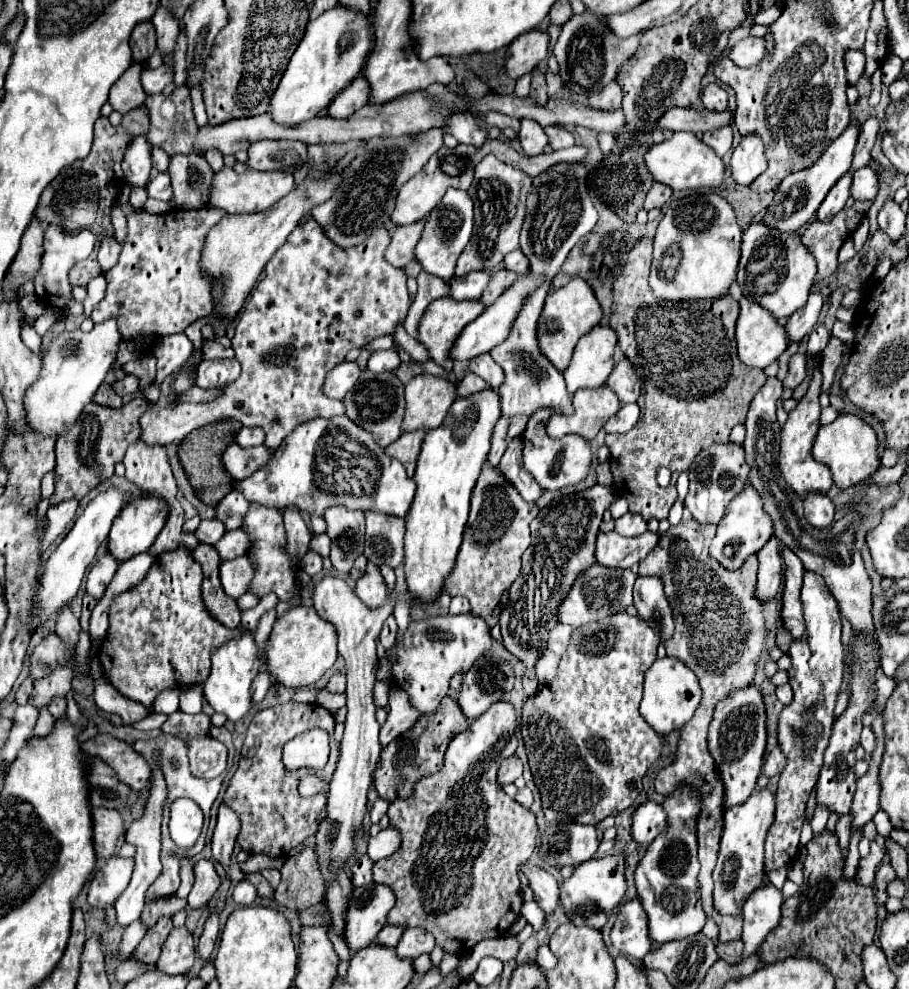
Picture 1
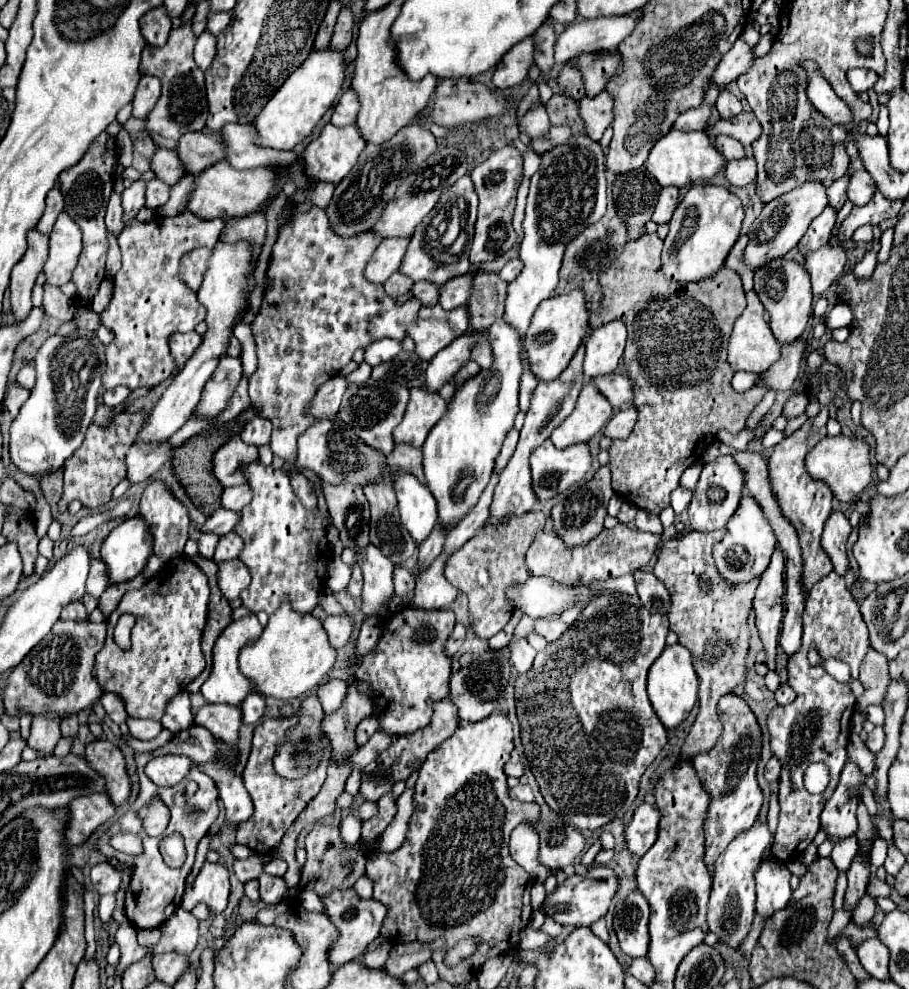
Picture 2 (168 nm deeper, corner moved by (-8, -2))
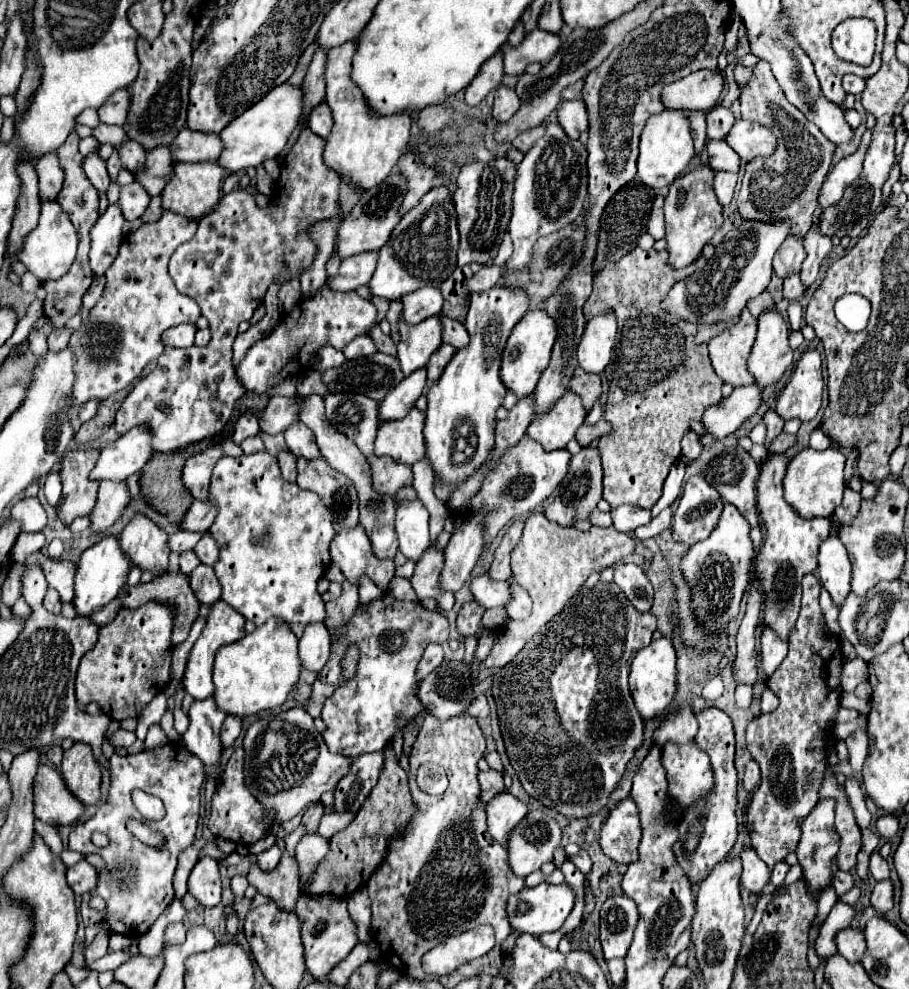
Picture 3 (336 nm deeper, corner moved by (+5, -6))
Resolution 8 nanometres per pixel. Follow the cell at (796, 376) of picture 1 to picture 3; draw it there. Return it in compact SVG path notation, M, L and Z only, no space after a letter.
M769 409L763 417L763 423L767 425L767 441L765 441L765 447L783 431L783 425L785 425L785 419L781 419L773 409Z

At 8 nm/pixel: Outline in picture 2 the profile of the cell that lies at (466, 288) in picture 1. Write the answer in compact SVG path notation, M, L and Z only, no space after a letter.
M470 275L454 277L446 281L440 289L440 305L444 309L456 309L460 305L466 305L468 297L470 297Z

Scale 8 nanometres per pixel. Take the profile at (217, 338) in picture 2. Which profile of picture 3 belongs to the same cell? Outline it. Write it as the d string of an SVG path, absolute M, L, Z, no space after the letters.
M133 427L133 431L127 431L117 441L103 447L91 479L125 481L129 475L143 469L153 455L153 449L149 447L151 437L149 427Z

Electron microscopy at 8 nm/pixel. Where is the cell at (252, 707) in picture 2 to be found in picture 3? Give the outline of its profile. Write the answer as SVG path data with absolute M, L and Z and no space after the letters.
M227 715L223 727L221 727L221 743L223 747L233 745L233 741L239 737L241 733L241 719L233 719L233 715Z

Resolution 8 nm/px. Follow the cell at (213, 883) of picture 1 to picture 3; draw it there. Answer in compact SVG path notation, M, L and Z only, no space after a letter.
M201 857L187 881L187 891L203 905L215 907L221 903L221 879L217 861L211 857Z

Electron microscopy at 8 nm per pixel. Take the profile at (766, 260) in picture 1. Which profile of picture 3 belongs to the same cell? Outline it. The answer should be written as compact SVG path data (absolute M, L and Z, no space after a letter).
M773 307L763 311L759 317L757 341L747 361L755 381L761 387L777 383L787 367L793 363L793 351L789 347L789 329L785 317Z

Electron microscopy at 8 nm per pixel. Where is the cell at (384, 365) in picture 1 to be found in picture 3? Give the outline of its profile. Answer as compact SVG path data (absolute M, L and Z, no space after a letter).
M359 335L357 339L353 339L345 349L343 349L343 355L347 359L359 359L359 357L369 357L369 355L375 355L377 353L377 347L373 343L373 339L369 335Z

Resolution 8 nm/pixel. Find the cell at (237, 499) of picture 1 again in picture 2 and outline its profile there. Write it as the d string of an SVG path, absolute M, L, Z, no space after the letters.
M218 509L214 511L206 523L200 529L200 533L216 533L216 535L226 535L234 529L234 523L238 521L238 513L232 513L232 511L226 511L226 509Z

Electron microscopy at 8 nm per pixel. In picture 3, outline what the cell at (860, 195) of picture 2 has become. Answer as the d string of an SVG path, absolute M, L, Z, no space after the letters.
M867 129L862 136L857 153L841 159L831 169L825 183L821 185L821 193L819 193L819 203L823 209L837 205L841 201L841 195L845 193L845 189L857 181L857 175L861 175L863 159L871 142L871 137L872 130Z

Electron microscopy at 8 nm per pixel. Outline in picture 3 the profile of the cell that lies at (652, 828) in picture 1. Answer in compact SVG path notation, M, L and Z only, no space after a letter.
M627 797L617 803L617 807L609 813L607 821L603 823L601 849L615 863L629 865L639 857L637 853L639 841L641 841L639 811L635 807L635 801Z

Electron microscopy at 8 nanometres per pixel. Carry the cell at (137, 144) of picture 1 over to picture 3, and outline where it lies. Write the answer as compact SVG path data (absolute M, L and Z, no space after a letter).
M111 203L101 219L97 219L91 229L91 269L95 275L105 275L113 259L117 257L121 239L123 239L123 223L119 203Z

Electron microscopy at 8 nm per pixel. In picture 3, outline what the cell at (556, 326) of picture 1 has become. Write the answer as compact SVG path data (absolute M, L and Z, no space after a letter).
M529 309L525 317L513 327L507 345L503 349L501 379L505 387L509 387L517 397L527 397L537 385L541 371L545 371L545 367L549 365L551 349L557 339L555 333L557 333L557 325L553 325L553 319L549 319L549 315L545 315L543 309Z

